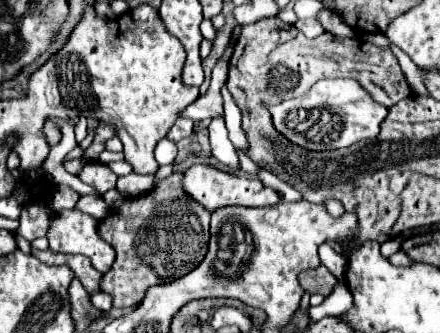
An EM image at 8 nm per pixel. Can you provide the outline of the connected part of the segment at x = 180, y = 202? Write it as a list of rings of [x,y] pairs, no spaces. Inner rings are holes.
[[[173,172],[153,190],[125,198],[119,208],[113,208],[109,216],[99,222],[99,236],[111,244],[117,254],[111,270],[101,278],[101,290],[113,296],[113,308],[137,306],[147,288],[185,276],[203,260],[207,252],[211,212],[187,196],[181,180],[183,172]],[[147,222],[149,238],[145,240]],[[141,248],[145,248],[145,252]]]

